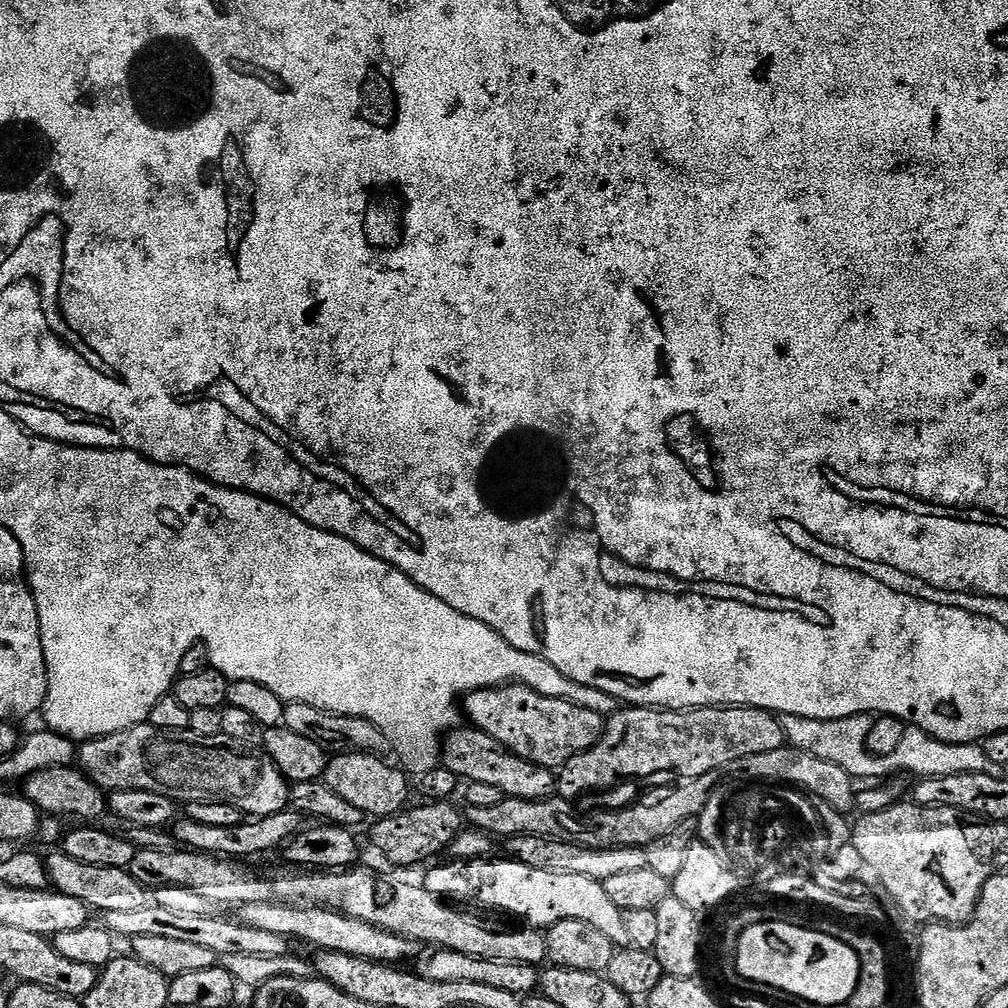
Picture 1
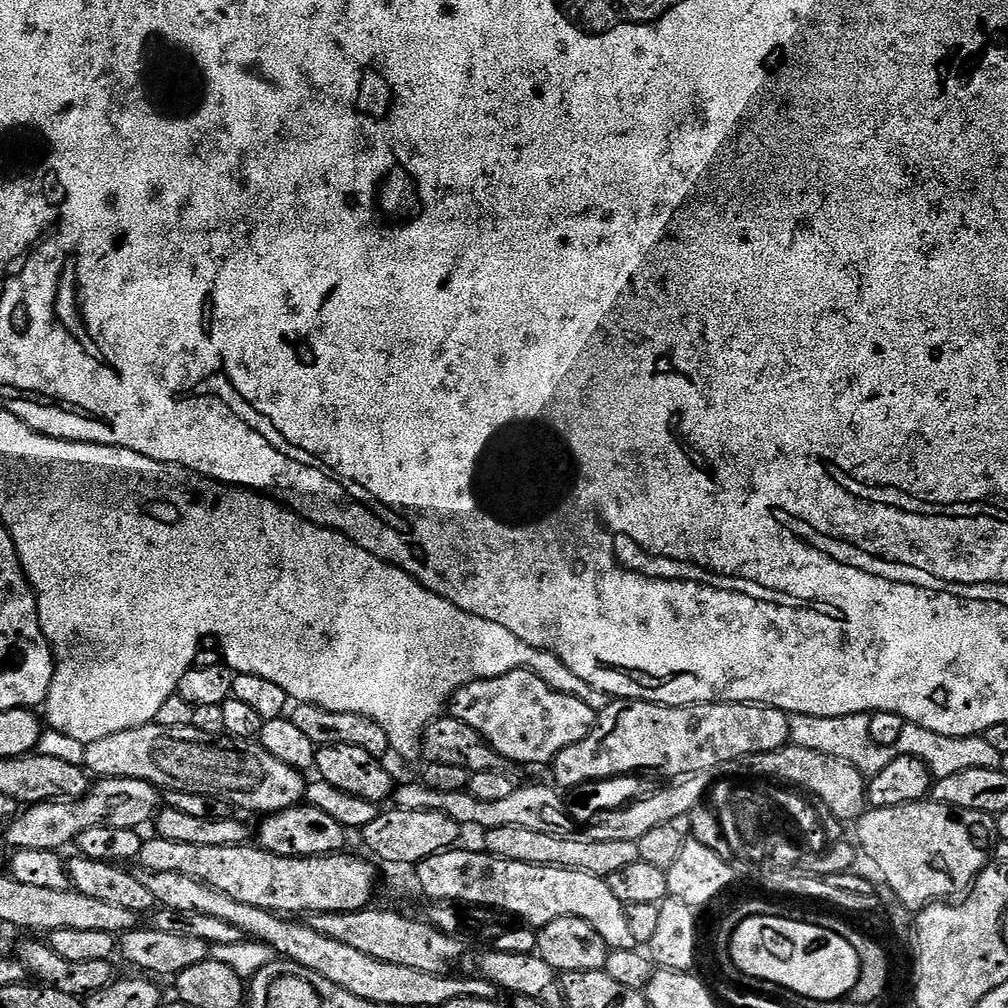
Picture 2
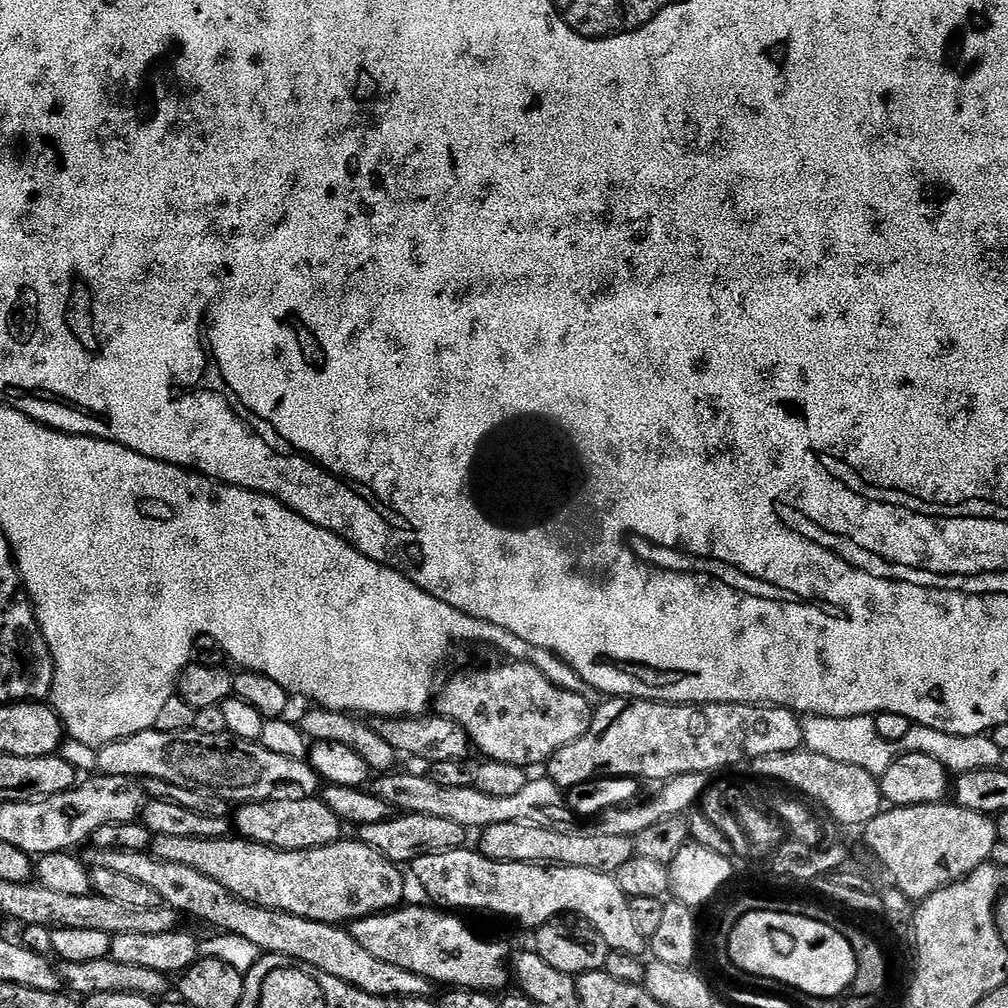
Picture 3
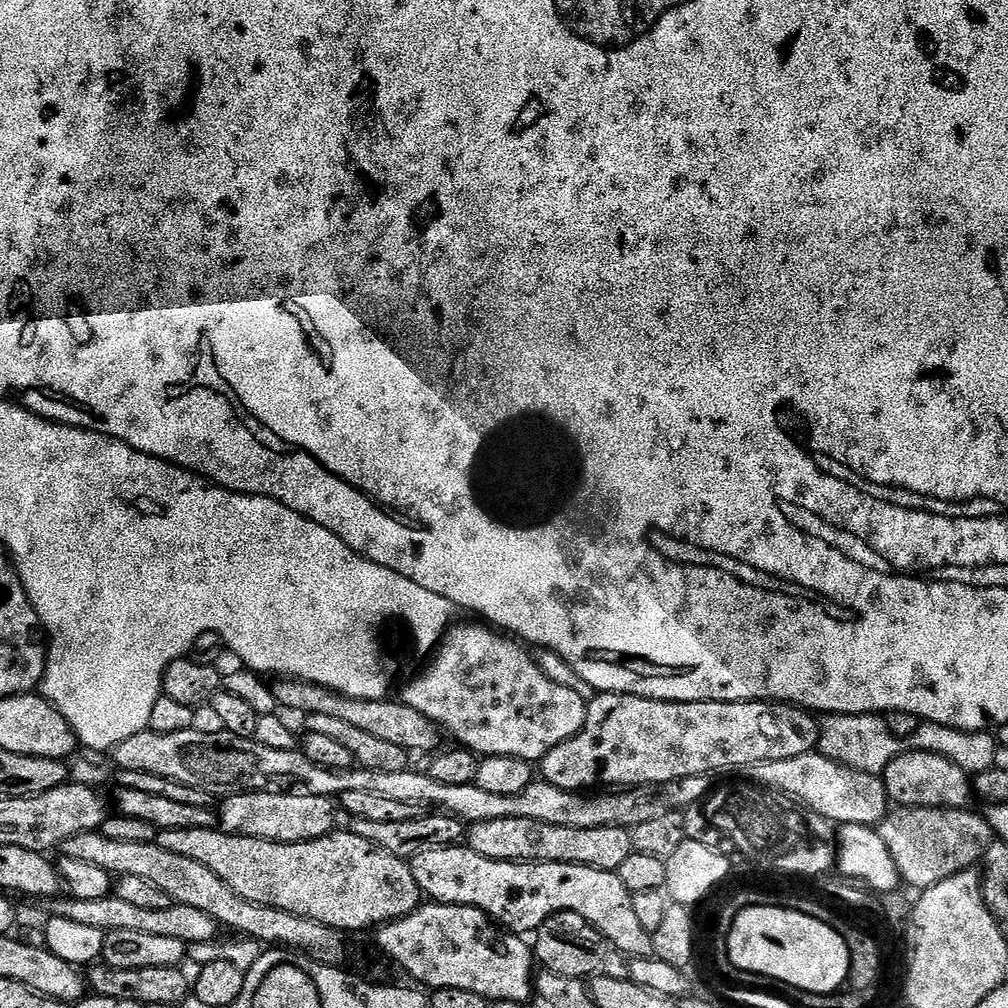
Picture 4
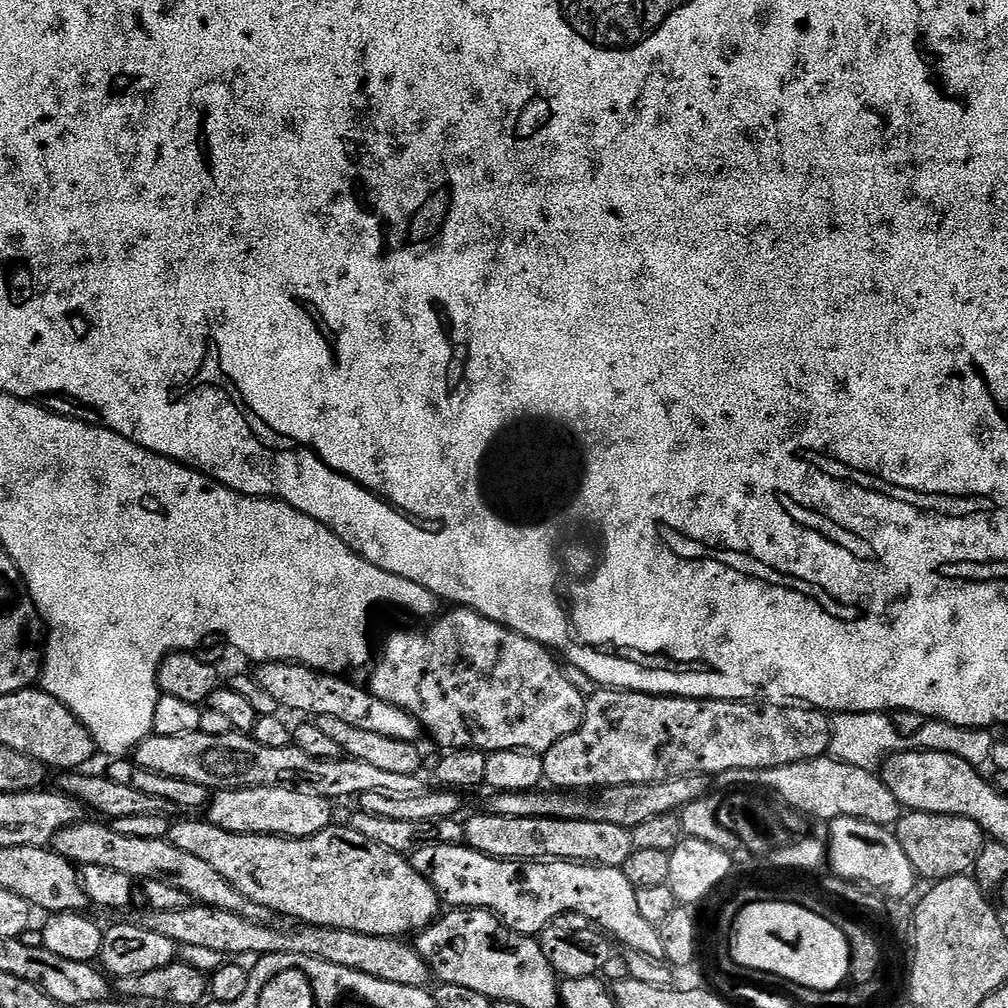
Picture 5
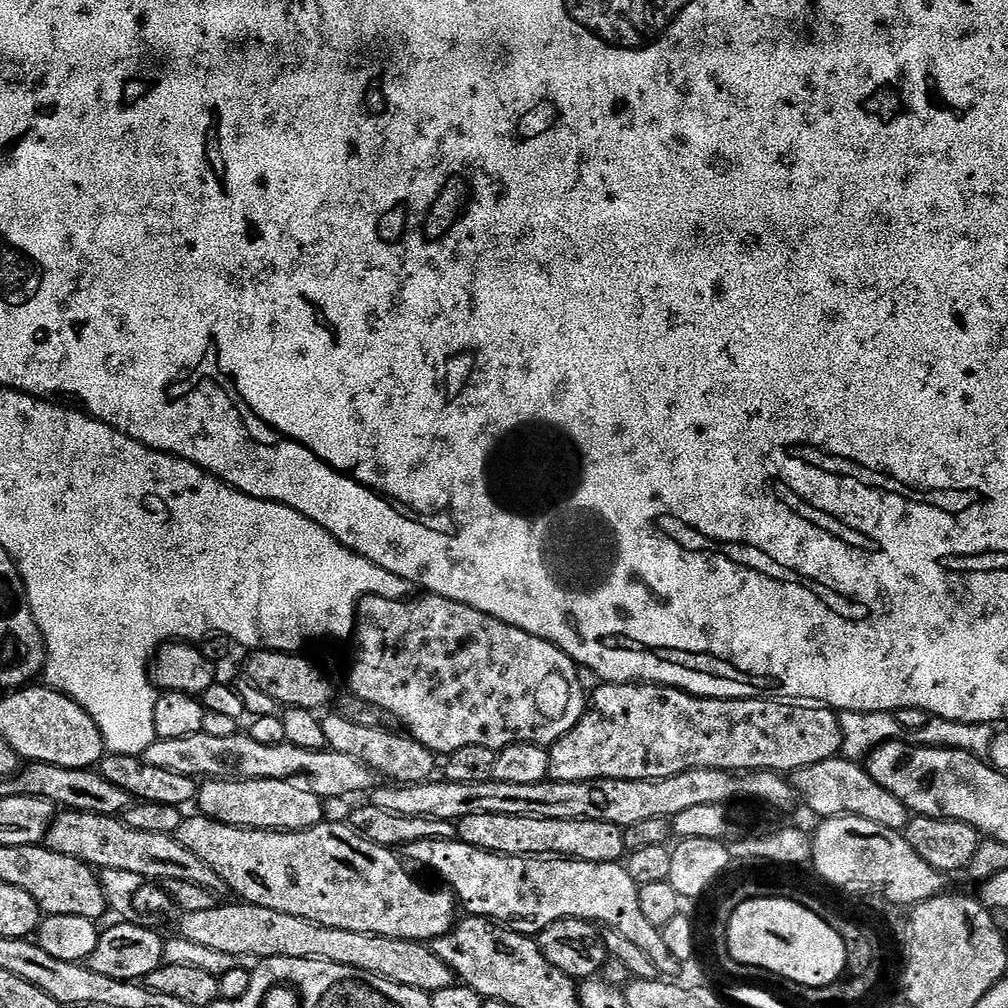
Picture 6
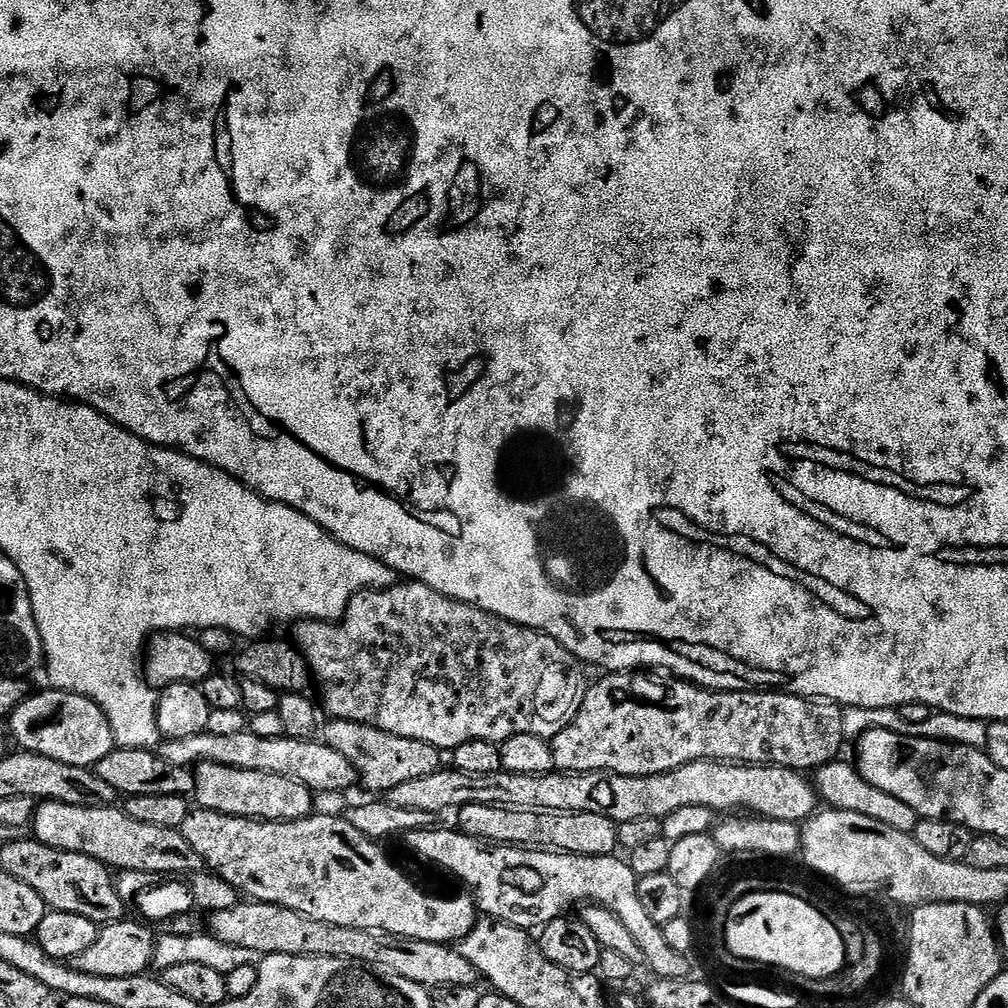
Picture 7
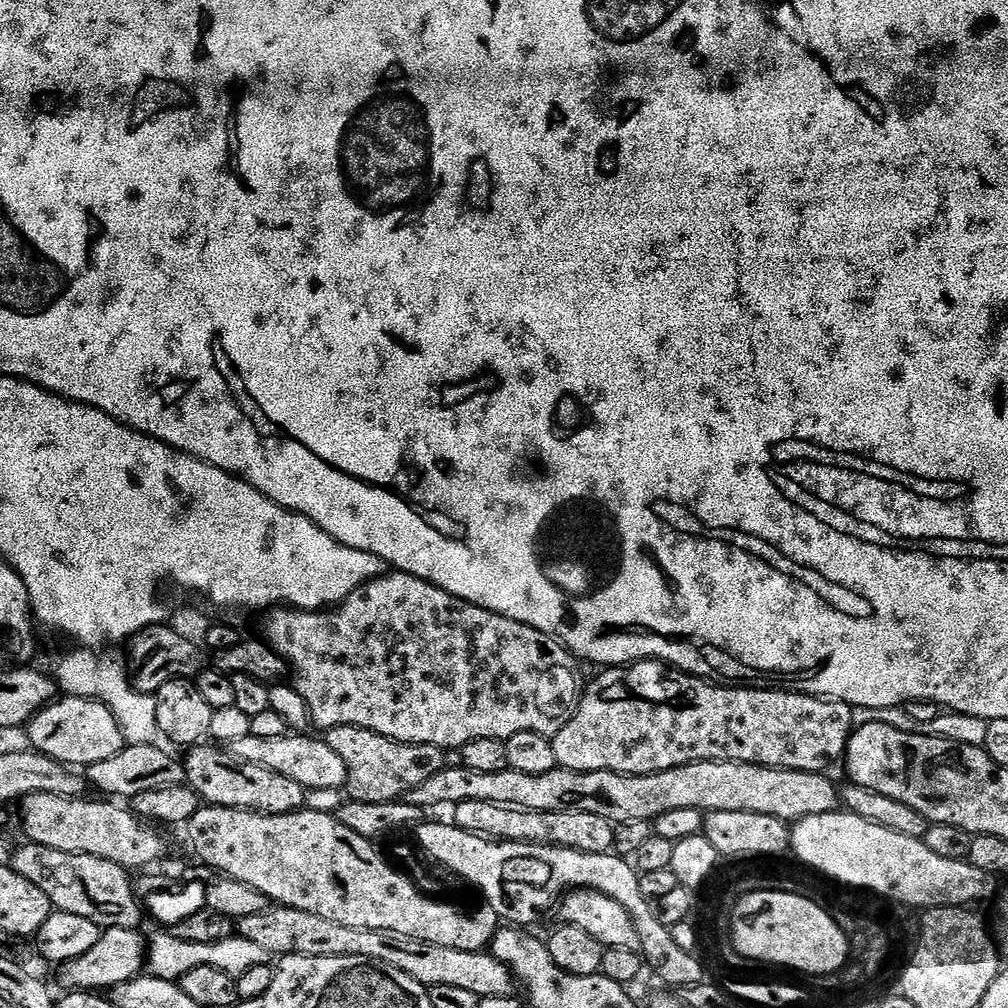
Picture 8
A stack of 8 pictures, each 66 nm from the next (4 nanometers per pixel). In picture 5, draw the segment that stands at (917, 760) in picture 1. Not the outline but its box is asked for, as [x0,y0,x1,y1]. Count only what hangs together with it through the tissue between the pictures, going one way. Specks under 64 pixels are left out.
[828,712,994,772]

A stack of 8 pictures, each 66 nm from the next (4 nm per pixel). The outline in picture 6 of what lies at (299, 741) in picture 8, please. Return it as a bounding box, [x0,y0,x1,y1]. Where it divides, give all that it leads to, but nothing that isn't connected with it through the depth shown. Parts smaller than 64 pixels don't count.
[143,731,378,798]

